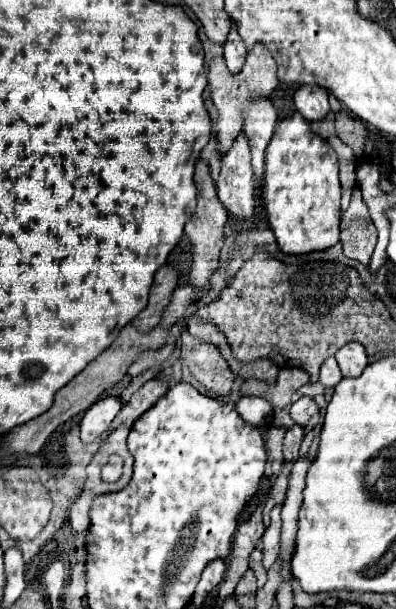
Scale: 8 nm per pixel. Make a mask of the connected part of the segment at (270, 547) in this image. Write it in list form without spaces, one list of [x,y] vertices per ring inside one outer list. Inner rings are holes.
[[[276,505],[272,509],[270,517],[272,517],[272,523],[270,523],[270,527],[266,527],[266,531],[262,535],[262,545],[264,545],[262,563],[266,569],[272,567],[272,563],[278,559],[278,551],[280,551],[280,505]]]

